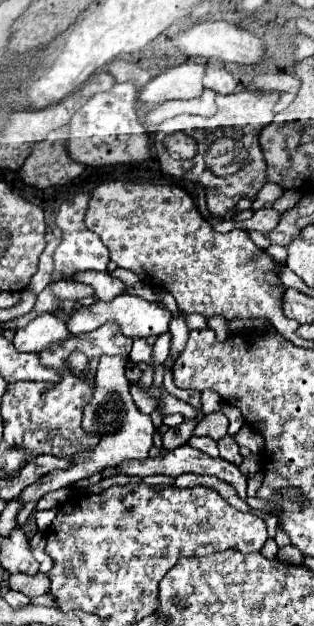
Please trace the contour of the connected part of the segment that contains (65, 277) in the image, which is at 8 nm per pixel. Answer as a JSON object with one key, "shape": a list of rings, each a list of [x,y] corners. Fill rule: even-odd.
{"shape":[[[78,193],[74,199],[64,201],[56,215],[56,227],[62,231],[62,241],[54,251],[54,271],[52,281],[74,281],[74,275],[82,271],[106,271],[108,267],[108,249],[102,245],[100,237],[86,229],[84,215],[90,203],[90,193]]]}

